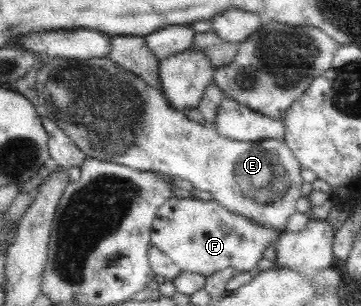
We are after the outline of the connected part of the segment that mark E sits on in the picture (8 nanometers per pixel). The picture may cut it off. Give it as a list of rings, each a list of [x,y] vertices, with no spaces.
[[[109,57],[92,58],[84,61],[78,59],[61,59],[52,58],[49,59],[50,63],[44,63],[38,65],[39,71],[37,72],[38,79],[36,80],[36,89],[38,89],[38,105],[36,105],[37,112],[41,116],[46,116],[52,120],[52,122],[58,124],[66,135],[70,137],[70,140],[80,148],[83,153],[88,157],[94,157],[94,159],[119,163],[135,170],[151,171],[166,173],[170,175],[176,175],[180,179],[186,179],[190,181],[192,187],[200,189],[202,191],[208,191],[213,197],[213,201],[218,202],[220,206],[226,207],[228,211],[234,215],[245,217],[262,227],[269,227],[270,229],[277,229],[277,231],[285,231],[286,224],[290,215],[296,213],[296,203],[301,199],[302,192],[300,191],[302,184],[304,183],[300,175],[301,163],[296,159],[293,151],[287,146],[287,144],[278,139],[262,139],[258,142],[242,142],[234,139],[228,139],[222,137],[216,133],[214,127],[208,127],[202,125],[197,121],[191,120],[187,113],[174,109],[167,99],[161,94],[161,92],[155,87],[150,86],[138,75],[132,74],[130,71],[118,66],[114,61],[111,61]]]

